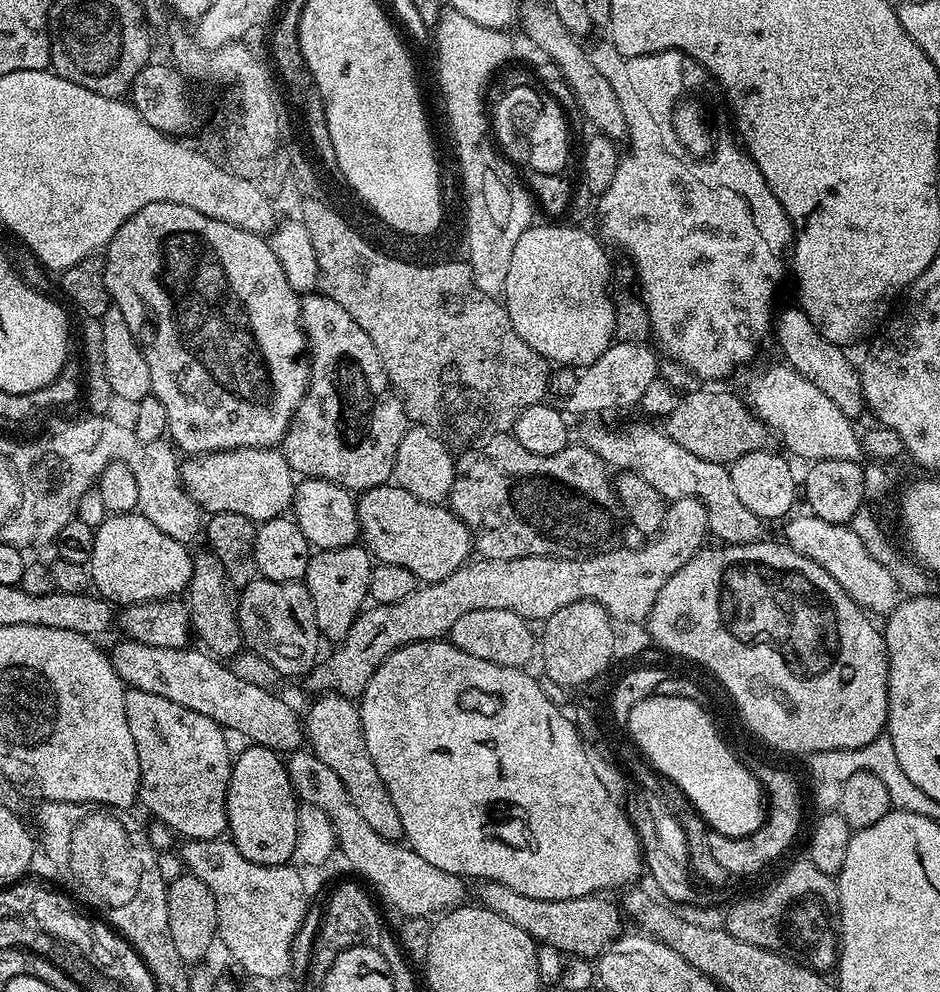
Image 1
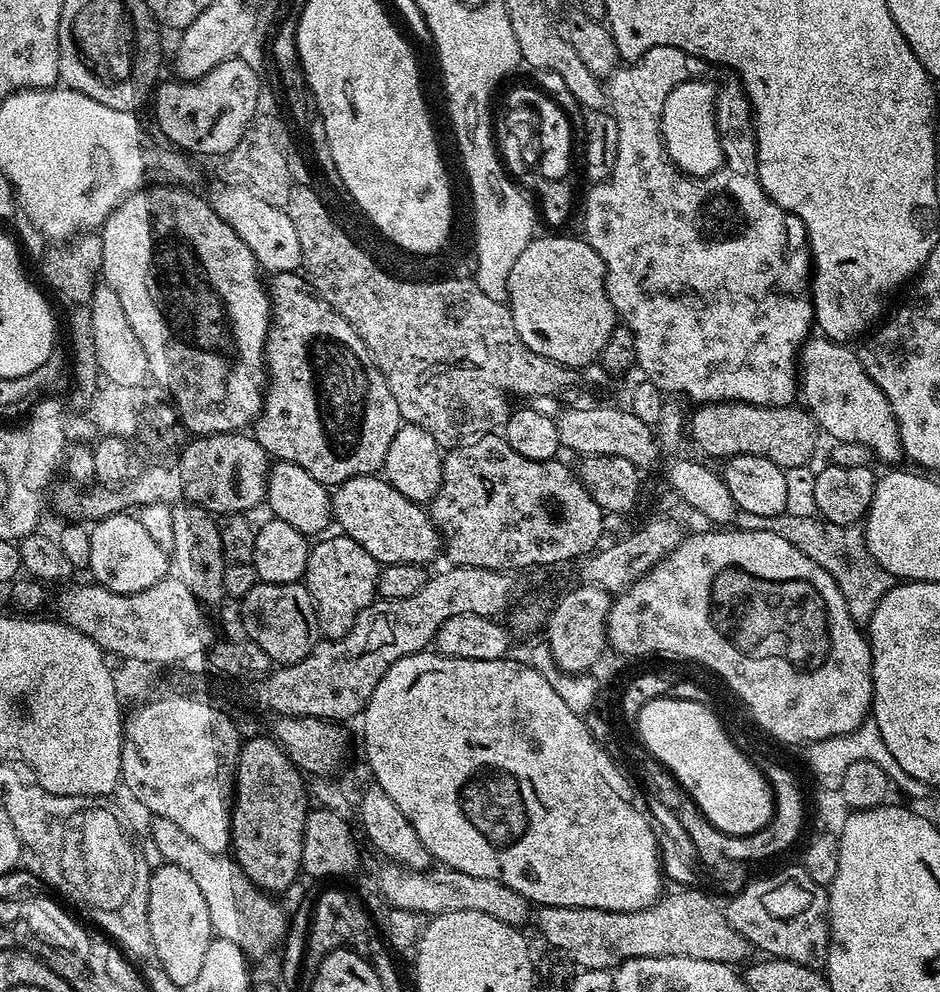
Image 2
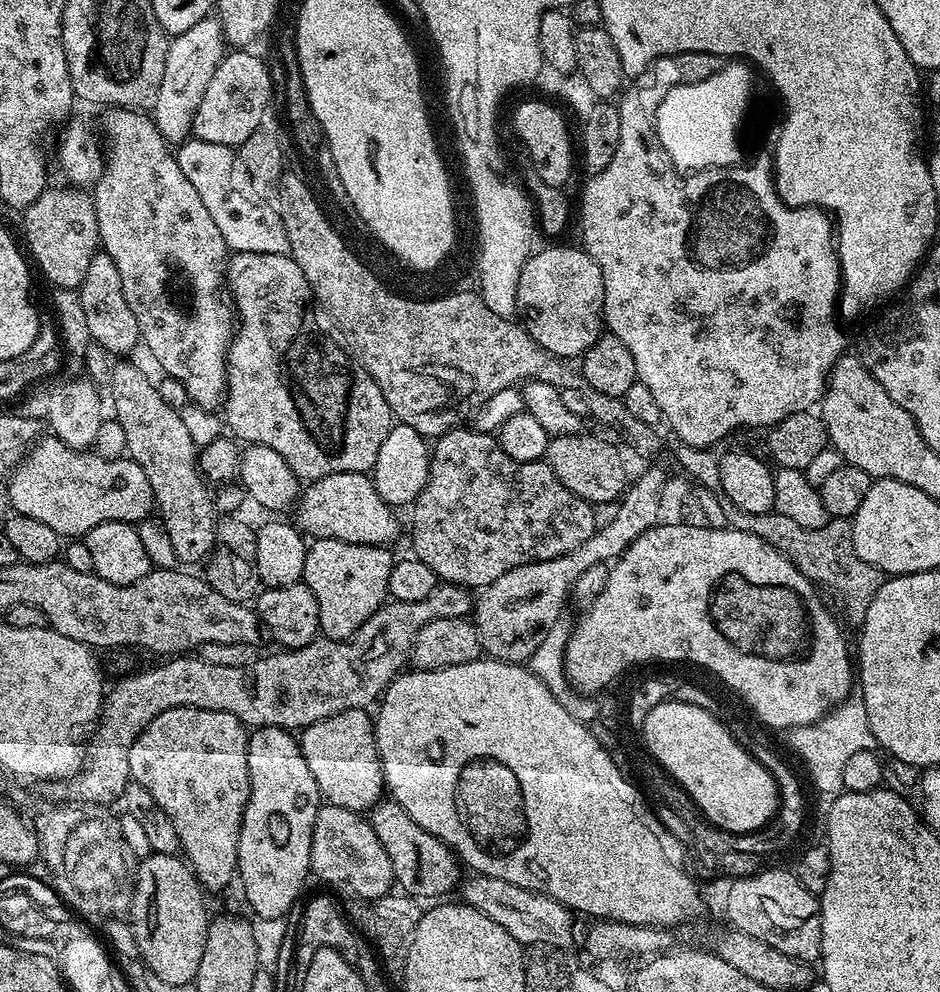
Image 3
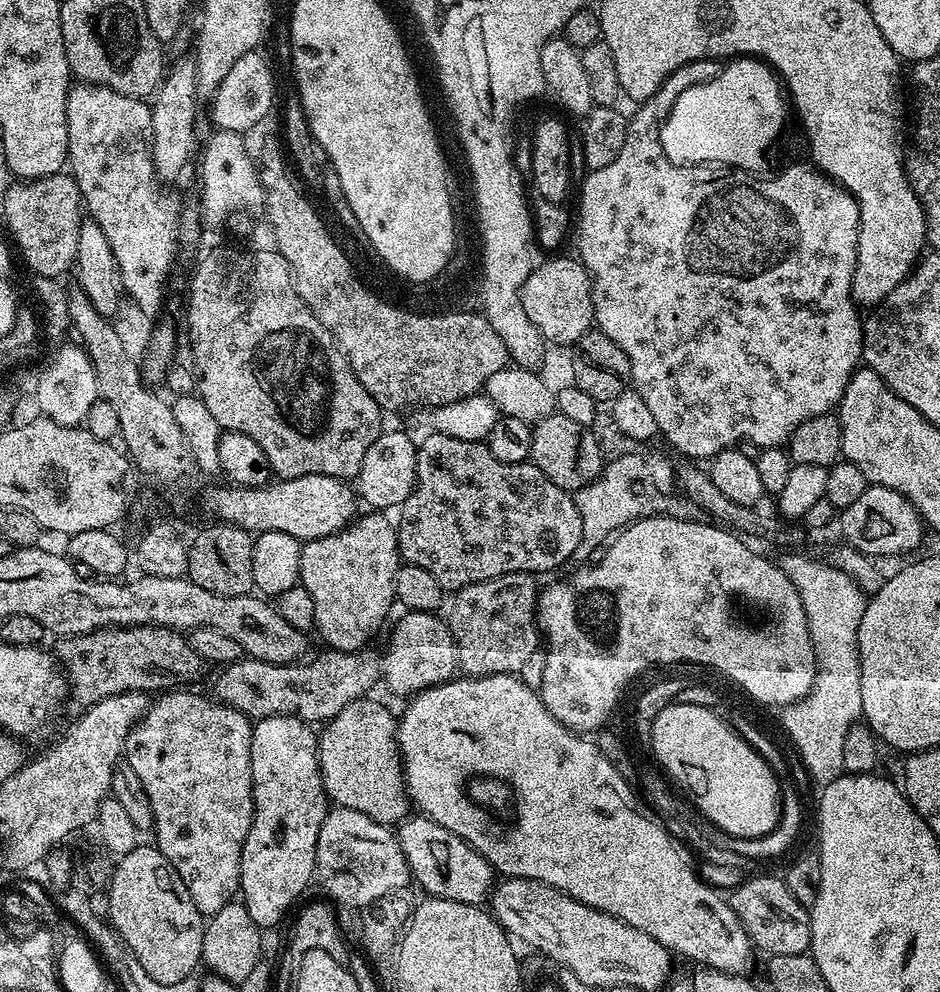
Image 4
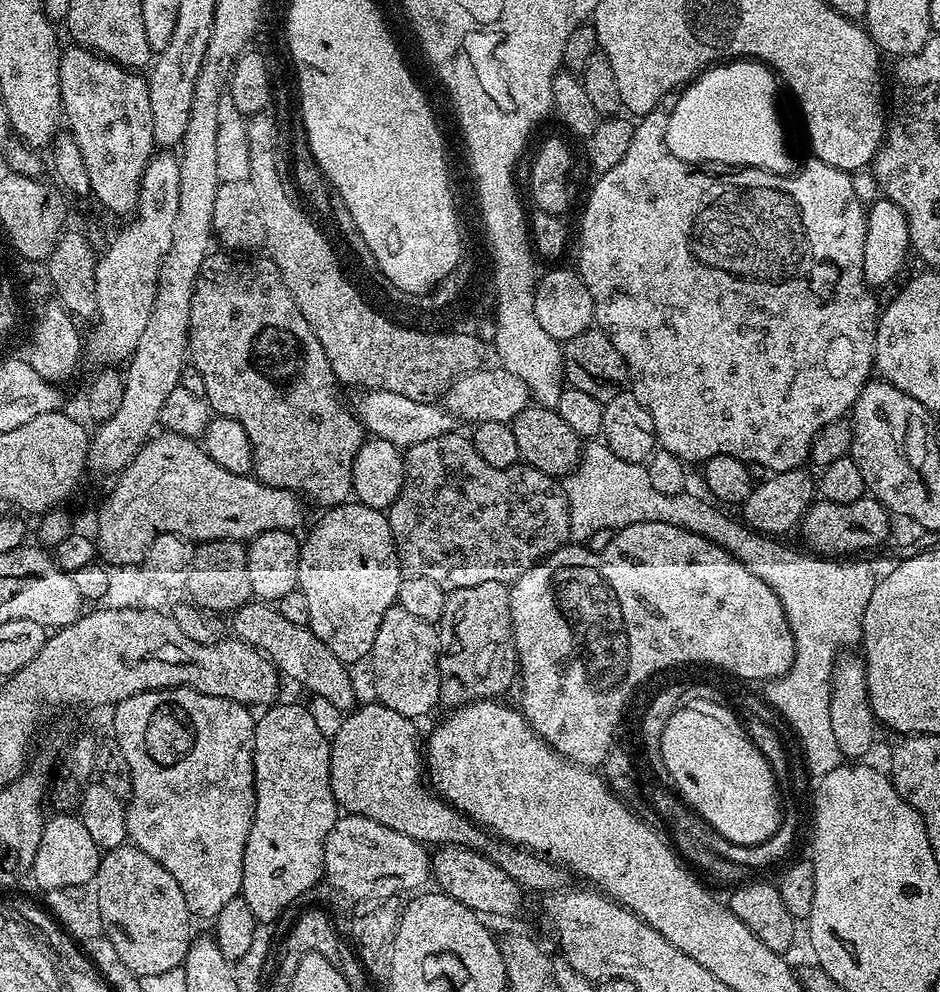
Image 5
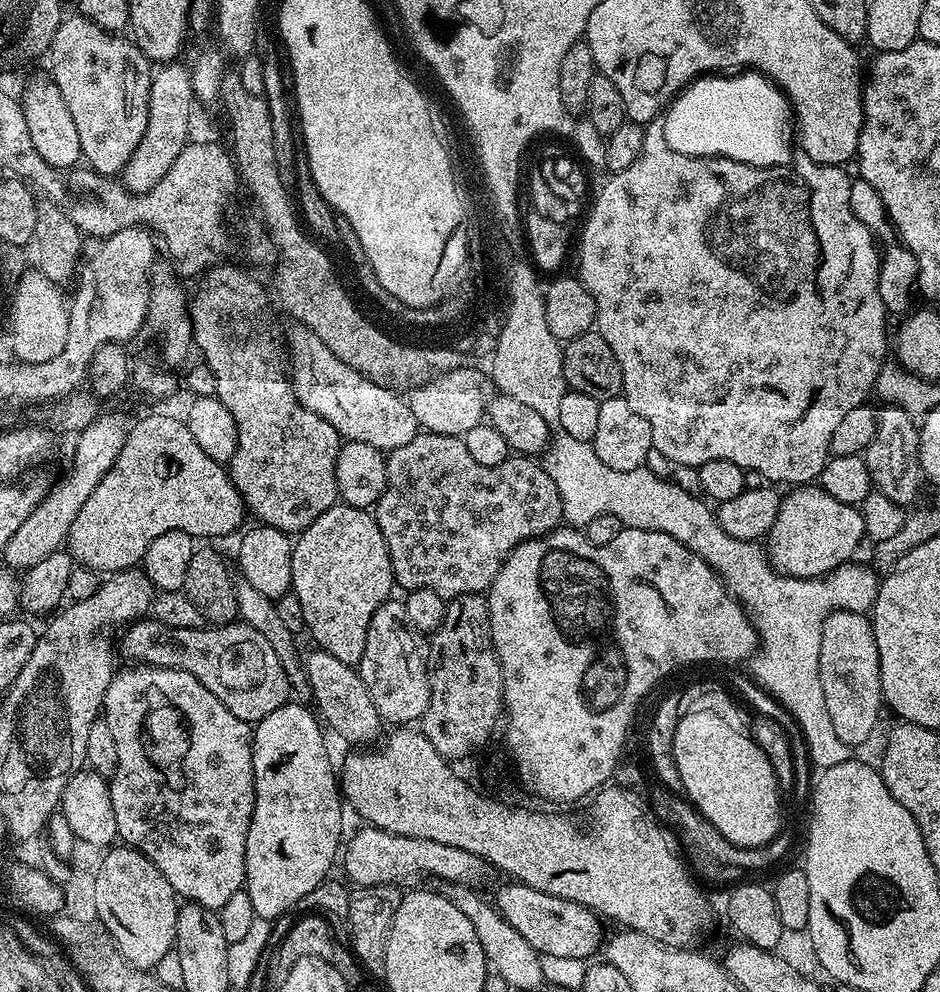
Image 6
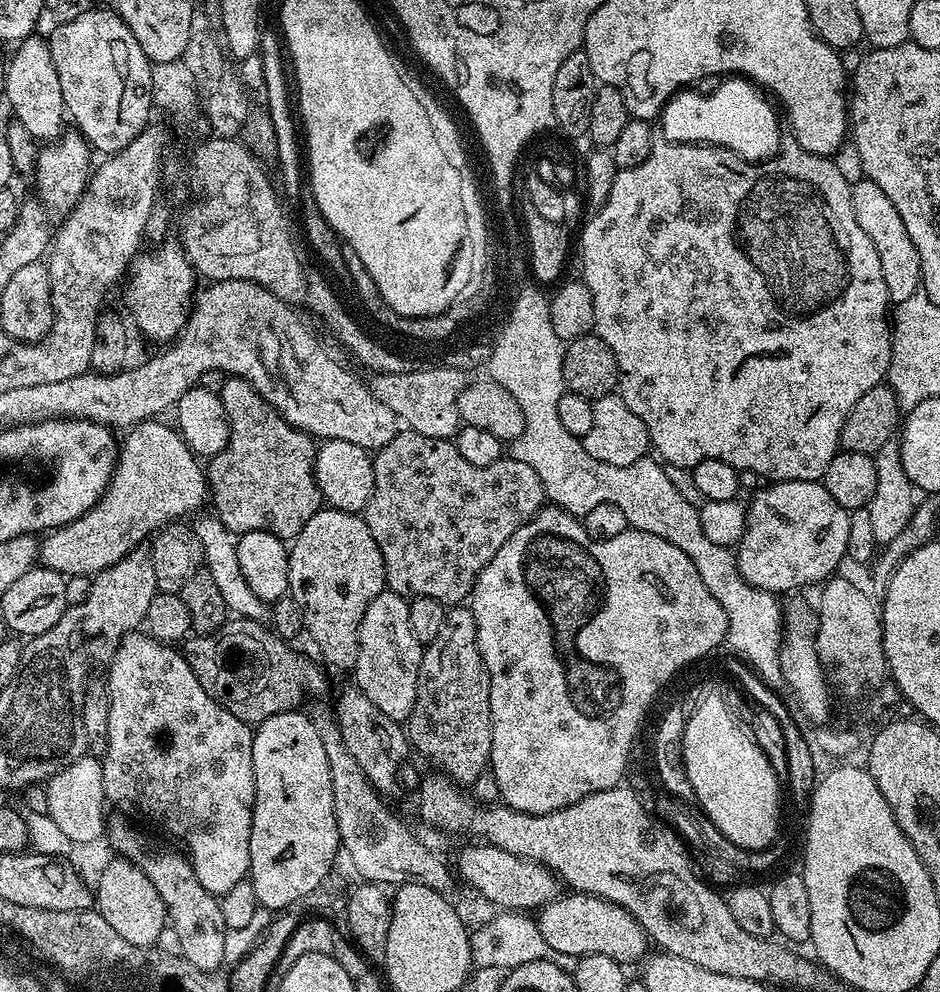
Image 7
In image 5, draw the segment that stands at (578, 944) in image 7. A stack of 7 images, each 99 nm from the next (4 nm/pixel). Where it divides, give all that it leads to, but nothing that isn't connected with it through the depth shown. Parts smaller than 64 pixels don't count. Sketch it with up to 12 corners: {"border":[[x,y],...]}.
{"border":[[440,846],[431,875],[470,911],[512,916],[522,889],[483,852]]}

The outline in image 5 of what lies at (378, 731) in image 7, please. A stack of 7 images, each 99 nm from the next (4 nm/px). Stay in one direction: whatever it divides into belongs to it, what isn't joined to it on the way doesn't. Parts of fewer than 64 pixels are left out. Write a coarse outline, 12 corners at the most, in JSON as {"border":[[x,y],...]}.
{"border":[[271,603],[231,613],[235,639],[328,704],[357,703],[349,669]]}

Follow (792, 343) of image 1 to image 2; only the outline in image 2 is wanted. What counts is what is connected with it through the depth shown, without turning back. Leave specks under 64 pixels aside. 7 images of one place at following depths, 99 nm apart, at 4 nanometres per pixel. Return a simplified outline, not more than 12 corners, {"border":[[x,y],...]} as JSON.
{"border":[[801,345],[803,407],[836,442],[901,459],[890,402],[859,353]]}

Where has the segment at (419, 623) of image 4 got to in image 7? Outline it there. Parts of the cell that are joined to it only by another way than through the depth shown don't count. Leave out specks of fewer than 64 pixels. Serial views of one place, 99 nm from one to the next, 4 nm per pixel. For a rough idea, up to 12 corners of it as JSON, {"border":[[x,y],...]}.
{"border":[[382,591],[358,630],[355,687],[407,721],[425,645]]}

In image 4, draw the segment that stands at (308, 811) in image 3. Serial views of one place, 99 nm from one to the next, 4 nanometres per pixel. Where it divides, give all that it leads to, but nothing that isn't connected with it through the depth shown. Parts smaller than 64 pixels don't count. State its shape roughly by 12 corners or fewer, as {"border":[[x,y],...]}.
{"border":[[255,721],[242,902],[272,930],[330,810],[313,725]]}

